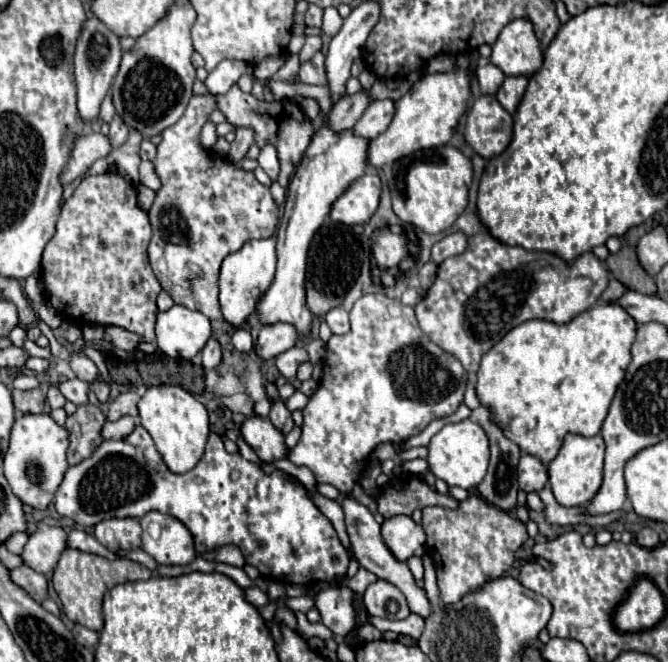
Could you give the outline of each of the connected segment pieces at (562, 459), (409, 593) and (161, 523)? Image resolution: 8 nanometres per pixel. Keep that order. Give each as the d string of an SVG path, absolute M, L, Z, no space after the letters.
M568 433L564 437L558 457L548 465L550 487L556 501L564 507L586 505L602 485L602 465L604 465L604 439L600 435L582 437Z
M344 497L342 509L344 509L344 513L346 513L346 529L348 529L348 535L350 535L352 551L354 551L356 561L360 563L360 567L364 567L364 569L372 571L374 575L378 575L378 577L394 583L394 585L404 593L410 611L412 611L412 613L418 613L420 617L428 617L428 615L432 613L432 605L430 605L430 601L428 601L428 597L426 597L426 591L416 585L416 579L414 579L412 571L408 569L408 563L406 563L406 561L398 561L398 559L392 555L392 551L386 547L386 543L384 543L384 539L382 539L382 535L380 535L380 525L378 525L376 519L372 517L372 513L370 513L362 503L358 503L358 501L352 499L352 497Z
M158 511L146 513L142 519L142 549L160 565L188 565L196 559L194 539L172 515Z

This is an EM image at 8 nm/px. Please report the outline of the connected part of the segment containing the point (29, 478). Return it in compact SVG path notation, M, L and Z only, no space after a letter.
M48 413L20 415L12 425L10 447L4 455L4 475L14 495L34 509L46 509L54 499L68 469L66 451L68 431L64 425L58 425Z

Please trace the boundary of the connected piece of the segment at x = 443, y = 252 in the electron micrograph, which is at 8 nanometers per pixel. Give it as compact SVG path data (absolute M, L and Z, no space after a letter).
M462 231L450 233L450 235L446 235L442 241L438 241L438 243L432 247L432 261L442 263L444 259L462 253L462 251L466 249L466 245L468 245L468 237L466 237Z

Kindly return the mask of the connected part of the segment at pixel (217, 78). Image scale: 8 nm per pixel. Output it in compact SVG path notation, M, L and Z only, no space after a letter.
M226 59L212 73L208 73L208 79L204 81L204 85L212 95L224 95L232 85L236 85L240 75L244 73L250 73L248 63Z

